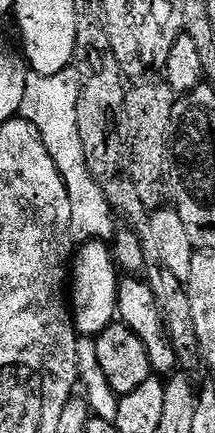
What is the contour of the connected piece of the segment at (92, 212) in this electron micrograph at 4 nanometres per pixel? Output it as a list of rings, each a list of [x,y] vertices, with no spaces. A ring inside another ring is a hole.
[[[71,67],[56,75],[40,75],[30,71],[26,74],[24,103],[20,115],[36,127],[38,138],[48,147],[48,155],[56,163],[62,176],[71,206],[70,233],[76,243],[83,241],[111,240],[116,232],[115,216],[112,214],[106,196],[86,166],[84,143],[80,143],[80,131],[76,123],[76,103],[78,102],[78,71]]]

